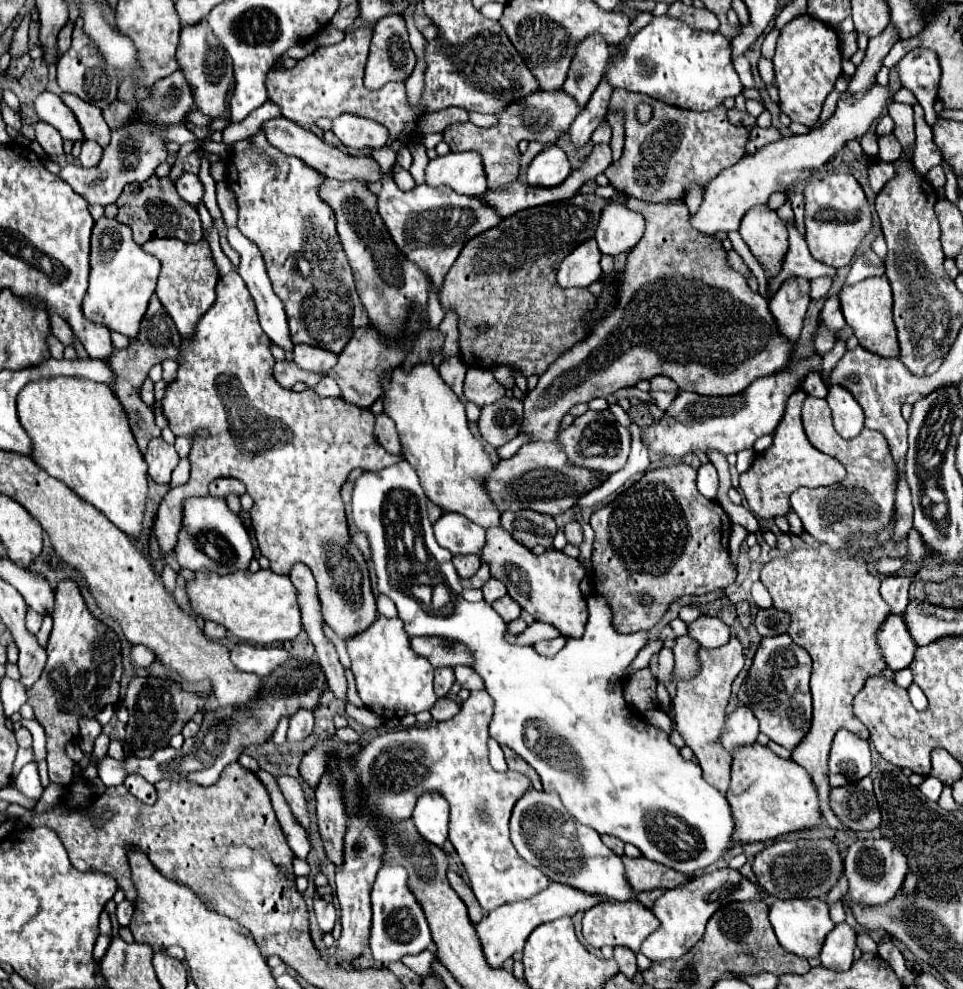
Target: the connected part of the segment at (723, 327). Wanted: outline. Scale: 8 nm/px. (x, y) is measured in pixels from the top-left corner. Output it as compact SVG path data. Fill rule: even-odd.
M633 197L625 199L629 209L635 209L645 217L645 233L627 255L627 263L621 271L617 309L613 309L609 317L603 317L585 341L553 361L547 373L539 377L537 387L525 395L525 421L521 423L521 433L529 435L531 441L553 441L561 419L575 403L607 397L621 387L637 385L639 379L667 375L681 391L695 391L699 395L733 395L743 391L751 381L783 369L793 355L795 345L777 333L775 319L767 309L767 299L751 291L741 273L729 269L719 239L697 233L697 229L689 225L685 203L645 203Z

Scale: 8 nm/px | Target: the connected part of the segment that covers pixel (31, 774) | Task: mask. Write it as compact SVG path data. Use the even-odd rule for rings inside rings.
M27 763L21 773L17 775L15 779L15 787L25 795L25 797L31 797L31 799L39 799L41 793L43 793L43 787L41 787L41 781L39 781L39 773L37 773L37 765L35 763Z

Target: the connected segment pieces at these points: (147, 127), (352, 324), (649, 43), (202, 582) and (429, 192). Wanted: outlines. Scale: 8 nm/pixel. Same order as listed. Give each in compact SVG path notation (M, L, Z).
M181 69L161 81L155 81L149 89L153 89L153 93L149 93L149 101L145 101L145 105L137 105L141 117L135 117L129 125L111 131L111 143L109 147L105 147L103 159L97 167L85 169L67 165L61 169L59 177L67 181L73 187L73 191L79 193L89 203L99 203L103 207L115 203L125 185L149 179L155 173L157 165L163 163L163 159L167 159L167 145L161 137L161 131L169 129L171 125L185 125L187 113L195 109L193 91L189 89L189 81L185 81Z
M263 131L245 141L235 143L231 149L231 159L227 163L227 185L233 189L239 203L237 227L247 239L251 239L259 247L263 255L267 275L273 283L273 291L285 305L291 341L295 345L307 343L323 347L339 355L353 337L355 329L365 327L369 319L365 317L365 309L361 309L361 301L353 283L353 273L337 237L333 209L329 209L329 205L325 205L325 201L321 201L319 197L321 181L325 181L325 175L305 165L305 161L289 157L269 145Z
M667 15L655 17L635 37L625 39L625 53L623 57L617 55L611 67L607 67L607 79L613 87L629 89L633 93L645 93L667 105L691 111L711 111L713 107L721 105L725 97L737 97L743 91L743 85L731 63L731 41L719 31L697 31Z
M201 569L191 581L187 581L187 597L191 611L197 617L215 621L253 645L271 645L275 641L295 639L301 631L301 613L295 587L287 575L277 575L271 569L259 569L257 573L239 569L237 573L225 577L219 573L205 573L205 569Z
M385 177L381 183L383 187L377 193L377 211L381 213L389 235L401 253L409 257L409 261L431 275L437 291L441 289L441 279L459 257L463 245L501 221L501 217L477 197L459 195L449 187L417 185L413 191L403 193L389 177Z

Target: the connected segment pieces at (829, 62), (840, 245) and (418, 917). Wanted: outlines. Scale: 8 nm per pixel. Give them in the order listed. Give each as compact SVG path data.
M799 15L791 19L781 29L781 35L777 39L773 65L775 65L781 113L785 113L791 121L815 127L819 121L821 105L835 87L837 77L841 75L841 51L837 31L829 29L829 25L809 15Z
M829 173L813 179L805 187L805 235L811 255L831 267L845 267L851 263L857 247L873 227L871 209L863 187L849 173Z
M383 865L377 873L377 881L371 891L373 905L373 921L371 921L371 937L369 949L377 963L399 961L403 955L415 955L425 949L433 949L431 931L427 919L423 915L421 905L413 897L407 887L407 871L399 865Z

